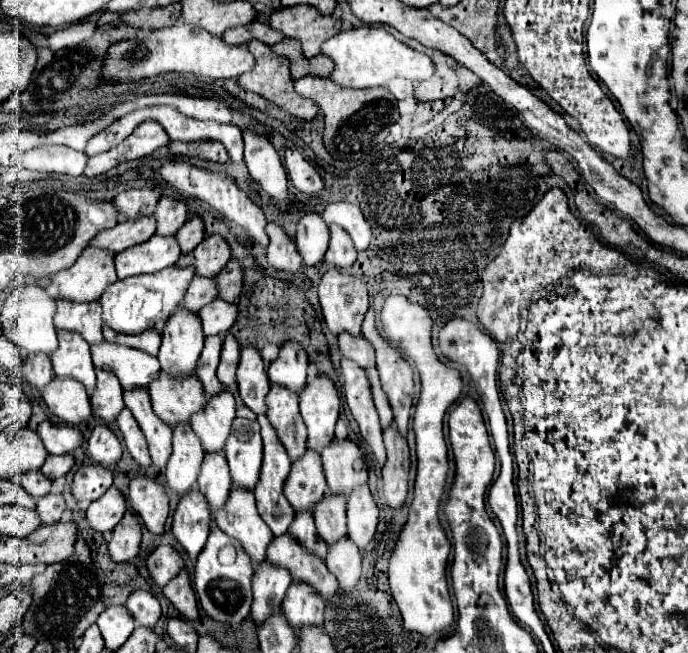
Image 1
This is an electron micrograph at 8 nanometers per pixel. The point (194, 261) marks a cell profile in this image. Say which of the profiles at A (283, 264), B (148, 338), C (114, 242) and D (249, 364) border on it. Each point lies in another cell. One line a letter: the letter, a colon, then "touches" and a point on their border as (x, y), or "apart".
A: apart
B: apart
C: apart
D: apart

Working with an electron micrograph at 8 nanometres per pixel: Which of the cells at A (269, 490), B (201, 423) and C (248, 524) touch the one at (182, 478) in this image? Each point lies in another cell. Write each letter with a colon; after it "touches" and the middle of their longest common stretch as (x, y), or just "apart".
A: apart
B: touches (197, 438)
C: apart

